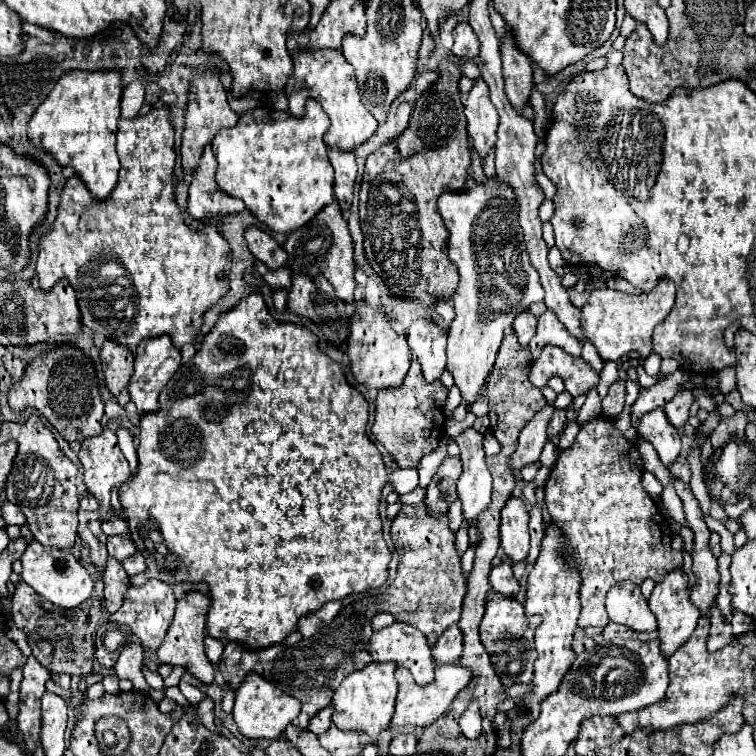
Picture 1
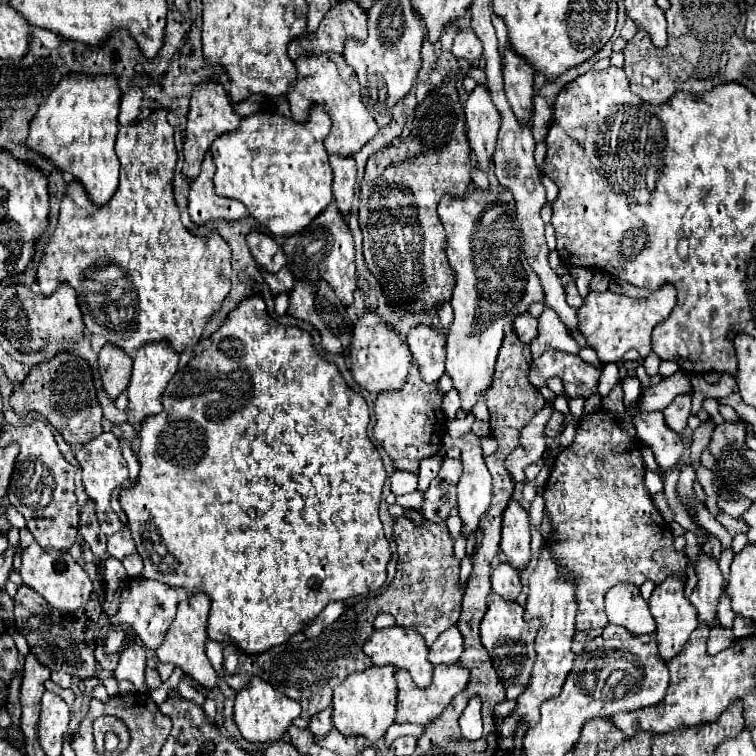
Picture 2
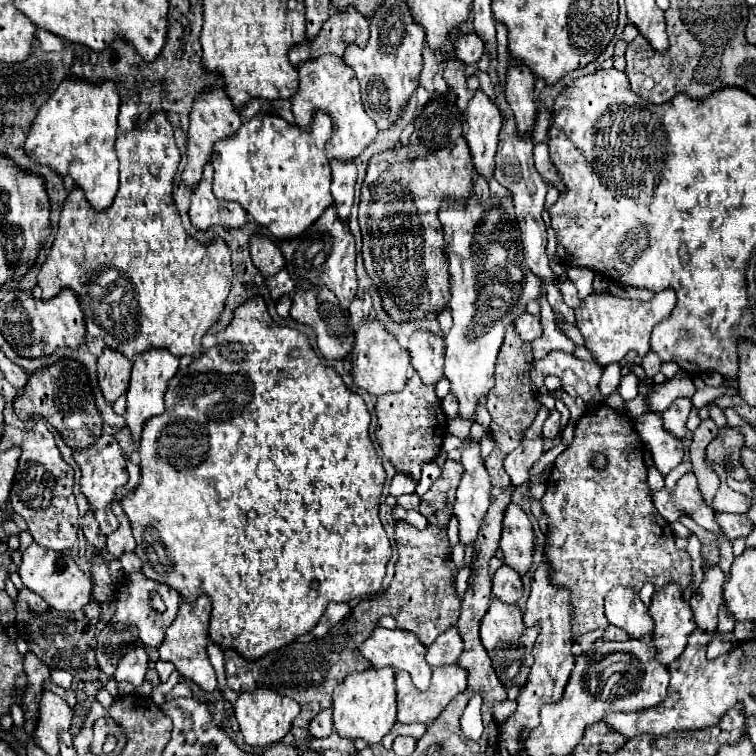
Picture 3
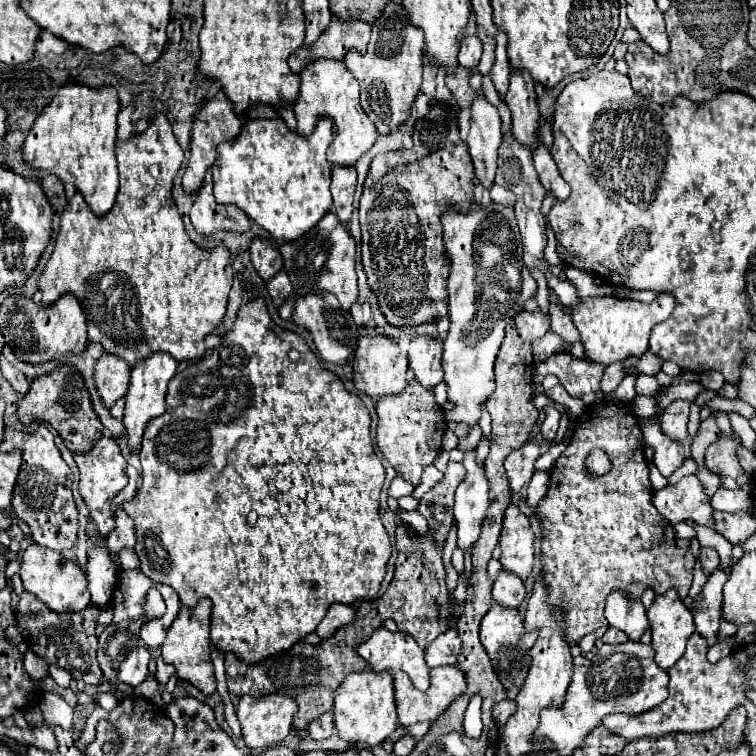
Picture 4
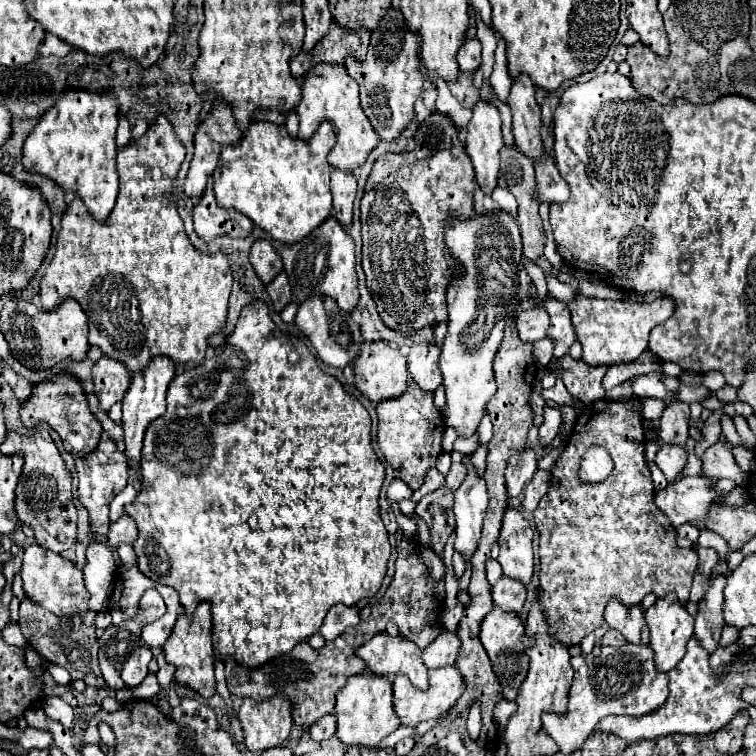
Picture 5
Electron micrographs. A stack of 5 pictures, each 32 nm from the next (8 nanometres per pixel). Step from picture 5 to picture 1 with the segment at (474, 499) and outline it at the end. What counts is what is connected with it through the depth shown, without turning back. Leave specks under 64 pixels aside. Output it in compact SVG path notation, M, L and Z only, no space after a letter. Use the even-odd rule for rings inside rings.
M468 428L454 440L460 446L460 460L464 464L464 472L458 480L458 498L462 502L462 516L470 528L480 512L484 512L484 508L490 504L492 476L484 462L482 434Z

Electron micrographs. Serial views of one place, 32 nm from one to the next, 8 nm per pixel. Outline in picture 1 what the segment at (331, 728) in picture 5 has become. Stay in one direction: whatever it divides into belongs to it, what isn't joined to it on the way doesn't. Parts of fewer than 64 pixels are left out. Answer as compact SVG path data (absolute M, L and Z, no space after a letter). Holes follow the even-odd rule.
M328 706L328 708L324 708L324 710L320 710L312 720L310 720L310 724L308 724L308 730L310 732L314 732L316 736L320 736L320 734L324 734L330 726L332 726L332 706Z

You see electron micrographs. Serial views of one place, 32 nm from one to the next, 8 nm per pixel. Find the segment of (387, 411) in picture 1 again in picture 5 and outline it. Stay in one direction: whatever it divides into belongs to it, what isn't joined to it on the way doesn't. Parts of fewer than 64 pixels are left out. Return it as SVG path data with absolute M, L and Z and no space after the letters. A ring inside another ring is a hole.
M410 382L406 392L400 398L382 400L376 406L378 412L378 446L386 456L386 462L392 464L398 478L404 480L412 490L418 490L424 484L424 476L430 468L436 466L436 458L442 452L442 432L444 420L442 414L434 408L432 394L420 392L420 388Z

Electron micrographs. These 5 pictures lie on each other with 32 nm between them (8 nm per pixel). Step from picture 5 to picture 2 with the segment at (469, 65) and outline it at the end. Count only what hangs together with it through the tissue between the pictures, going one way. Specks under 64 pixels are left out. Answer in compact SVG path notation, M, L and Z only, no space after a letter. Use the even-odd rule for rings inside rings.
M460 28L456 38L454 38L454 46L452 46L452 54L456 58L474 62L482 56L482 44L478 40L478 36L470 30L470 28Z

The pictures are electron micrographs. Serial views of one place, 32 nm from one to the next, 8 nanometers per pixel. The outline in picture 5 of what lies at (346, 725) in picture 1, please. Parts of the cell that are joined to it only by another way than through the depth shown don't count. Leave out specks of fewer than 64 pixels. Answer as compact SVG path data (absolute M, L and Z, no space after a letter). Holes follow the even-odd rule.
M352 676L348 684L338 692L336 698L336 718L338 718L338 732L336 736L346 746L368 746L374 748L384 740L388 734L392 734L400 720L392 706L392 684L386 676Z

